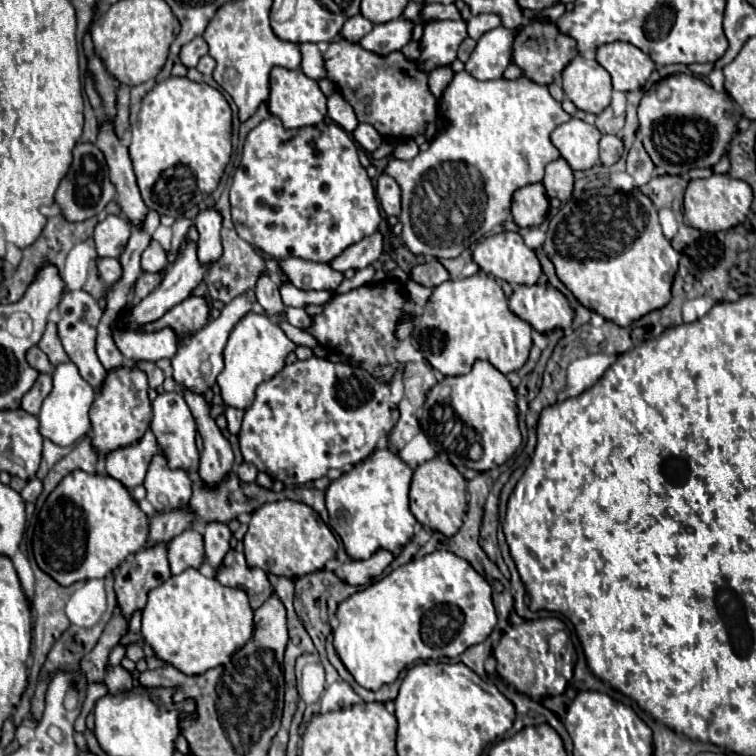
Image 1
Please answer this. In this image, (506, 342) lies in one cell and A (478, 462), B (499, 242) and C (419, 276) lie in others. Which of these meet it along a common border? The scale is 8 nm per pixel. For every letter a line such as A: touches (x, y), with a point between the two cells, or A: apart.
A: touches (473, 365)
B: touches (490, 275)
C: touches (440, 284)

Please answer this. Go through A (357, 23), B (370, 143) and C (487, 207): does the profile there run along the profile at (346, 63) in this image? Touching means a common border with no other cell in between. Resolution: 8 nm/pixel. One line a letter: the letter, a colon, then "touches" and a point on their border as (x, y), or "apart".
A: touches (348, 40)
B: touches (374, 127)
C: touches (436, 108)

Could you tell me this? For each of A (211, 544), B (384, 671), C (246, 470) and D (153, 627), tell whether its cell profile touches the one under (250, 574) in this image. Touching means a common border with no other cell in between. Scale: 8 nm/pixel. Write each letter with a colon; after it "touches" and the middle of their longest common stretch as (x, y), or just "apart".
A: touches (223, 559)
B: apart
C: apart
D: touches (236, 588)

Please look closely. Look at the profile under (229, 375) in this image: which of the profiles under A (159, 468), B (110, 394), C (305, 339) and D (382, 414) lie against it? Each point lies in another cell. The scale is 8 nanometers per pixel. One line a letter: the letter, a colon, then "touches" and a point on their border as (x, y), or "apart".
A: apart
B: apart
C: touches (284, 331)
D: touches (262, 382)

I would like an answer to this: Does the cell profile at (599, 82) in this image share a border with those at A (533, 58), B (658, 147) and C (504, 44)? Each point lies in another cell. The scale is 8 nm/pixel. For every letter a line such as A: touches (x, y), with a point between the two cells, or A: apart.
A: touches (565, 66)
B: apart
C: apart

